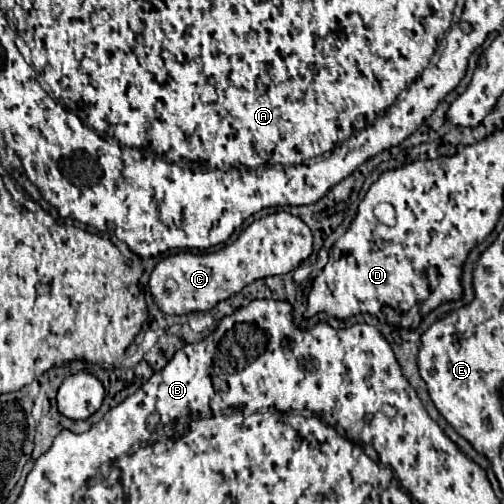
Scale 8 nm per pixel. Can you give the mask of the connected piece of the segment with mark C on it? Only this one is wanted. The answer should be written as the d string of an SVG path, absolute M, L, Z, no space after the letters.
M275 212L255 220L239 234L233 244L225 246L223 250L211 254L181 252L163 258L151 272L149 290L155 304L165 314L207 312L221 300L227 300L243 286L259 278L295 270L303 260L311 256L311 244L313 232L301 218L287 212Z

